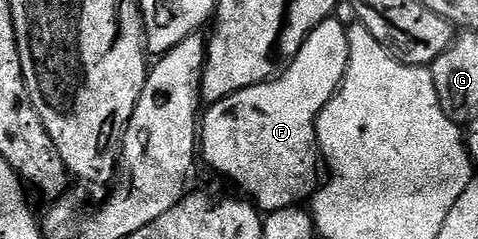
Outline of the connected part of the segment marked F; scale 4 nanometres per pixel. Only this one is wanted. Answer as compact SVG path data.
M328 19L318 25L303 40L301 51L278 77L263 81L248 89L229 95L224 101L214 102L211 109L201 117L201 161L215 173L228 177L235 185L244 189L246 196L264 214L290 209L306 202L314 194L321 169L319 143L315 140L315 124L319 112L327 106L329 99L339 92L349 59L347 42L348 26Z

